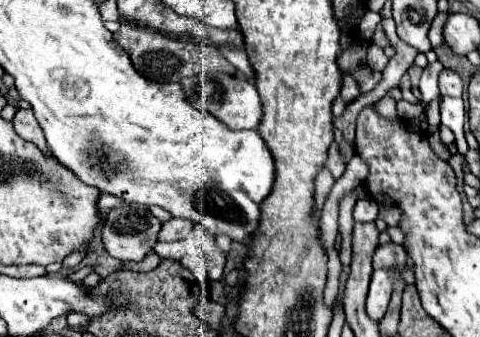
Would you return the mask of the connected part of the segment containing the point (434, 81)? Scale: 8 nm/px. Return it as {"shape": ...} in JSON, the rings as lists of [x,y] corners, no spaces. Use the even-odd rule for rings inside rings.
{"shape":[[[434,62],[434,64],[428,64],[424,68],[424,74],[422,74],[422,80],[420,80],[420,94],[422,94],[422,102],[424,104],[430,104],[432,100],[438,100],[440,98],[440,90],[438,90],[438,74],[444,66],[440,62]]]}

